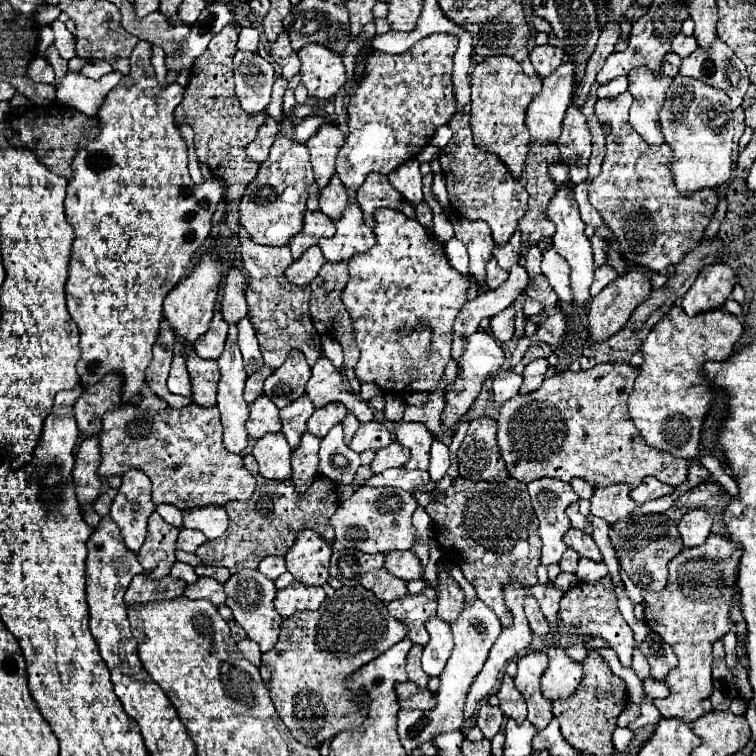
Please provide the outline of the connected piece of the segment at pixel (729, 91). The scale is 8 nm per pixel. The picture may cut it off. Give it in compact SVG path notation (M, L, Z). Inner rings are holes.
M716 39L710 49L698 47L690 57L686 57L680 65L680 73L722 89L734 101L734 109L740 107L748 89L744 63L720 39Z

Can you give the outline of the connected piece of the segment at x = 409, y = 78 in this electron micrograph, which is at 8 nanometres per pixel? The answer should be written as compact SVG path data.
M432 33L400 55L372 51L366 57L364 79L348 103L350 133L338 153L336 173L346 189L358 189L368 173L390 175L402 163L414 159L434 131L456 113L450 81L458 37Z

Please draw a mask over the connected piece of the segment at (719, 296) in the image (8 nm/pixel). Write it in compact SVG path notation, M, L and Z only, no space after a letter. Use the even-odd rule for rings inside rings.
M724 263L708 265L700 271L698 279L682 299L682 309L688 317L694 317L702 311L724 307L736 285L734 271Z

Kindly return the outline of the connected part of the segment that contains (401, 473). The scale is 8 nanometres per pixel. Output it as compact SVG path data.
M404 467L398 469L386 469L380 475L374 475L370 481L366 481L366 485L372 487L396 487L396 489L404 489L404 491L414 491L420 489L428 483L428 471L410 471Z

